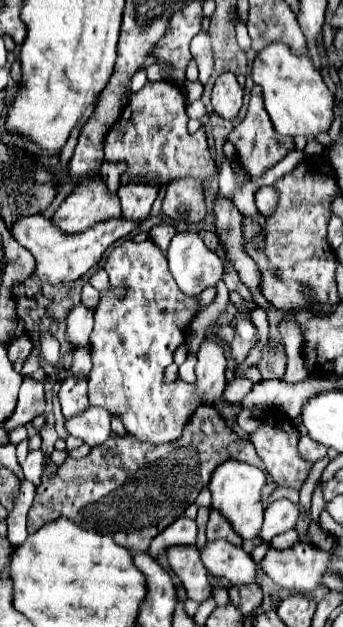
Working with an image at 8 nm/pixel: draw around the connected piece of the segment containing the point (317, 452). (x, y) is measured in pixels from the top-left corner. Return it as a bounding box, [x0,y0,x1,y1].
[299,435,327,463]

